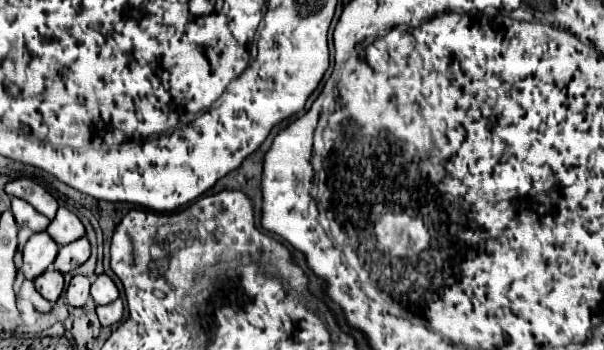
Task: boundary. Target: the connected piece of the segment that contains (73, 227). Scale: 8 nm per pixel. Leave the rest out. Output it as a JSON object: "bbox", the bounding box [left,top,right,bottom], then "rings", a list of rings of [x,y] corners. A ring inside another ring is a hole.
{"bbox":[47,207,85,245],"rings":[[[59,207],[55,219],[47,227],[47,233],[51,235],[51,239],[55,243],[67,245],[73,239],[79,239],[81,235],[85,235],[85,227],[83,227],[83,223],[79,221],[79,217],[75,213],[71,213],[65,207]]]}

